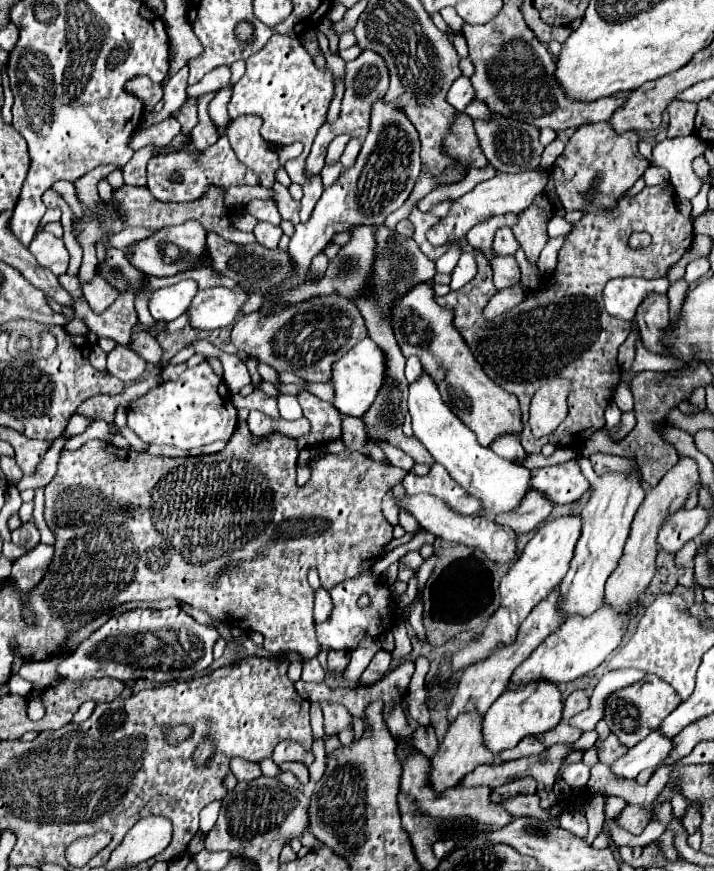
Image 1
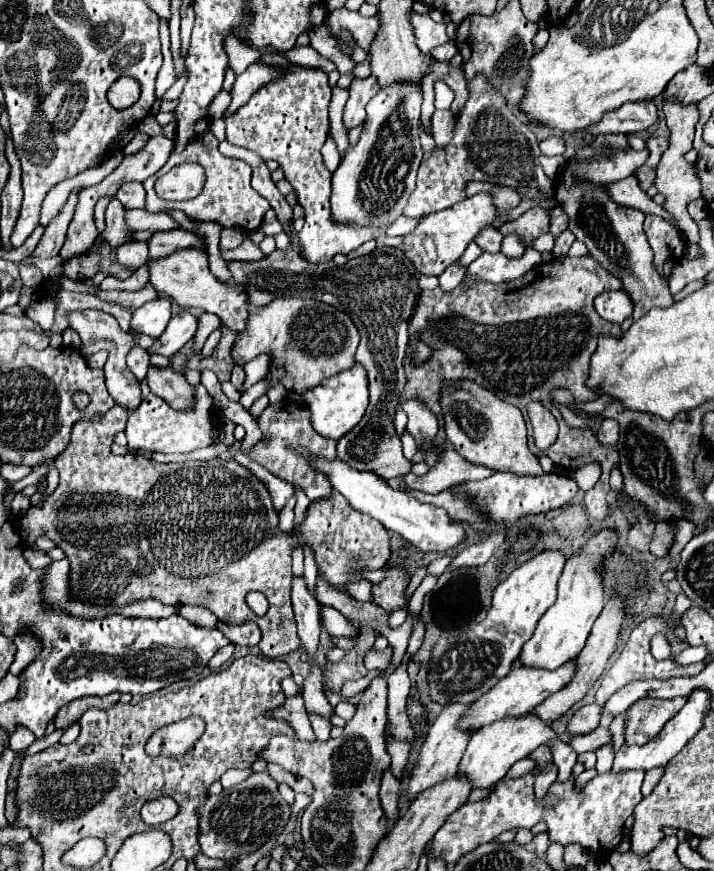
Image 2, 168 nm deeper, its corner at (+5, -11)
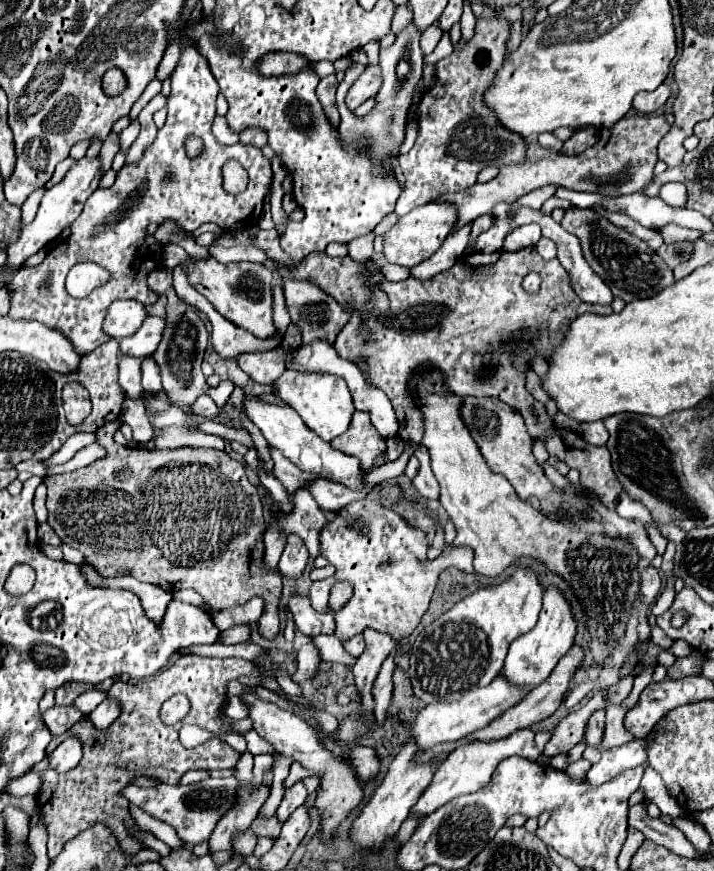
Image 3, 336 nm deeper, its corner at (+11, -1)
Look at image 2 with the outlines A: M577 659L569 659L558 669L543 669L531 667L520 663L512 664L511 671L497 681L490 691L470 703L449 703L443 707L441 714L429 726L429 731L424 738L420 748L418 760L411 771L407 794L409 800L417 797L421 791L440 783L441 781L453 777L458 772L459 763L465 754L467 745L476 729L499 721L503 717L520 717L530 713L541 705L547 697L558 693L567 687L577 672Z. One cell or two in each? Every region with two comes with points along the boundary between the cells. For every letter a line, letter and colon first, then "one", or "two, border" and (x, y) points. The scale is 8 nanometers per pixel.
A: two, border (472, 702), (464, 714), (464, 719), (459, 724), (473, 731)

